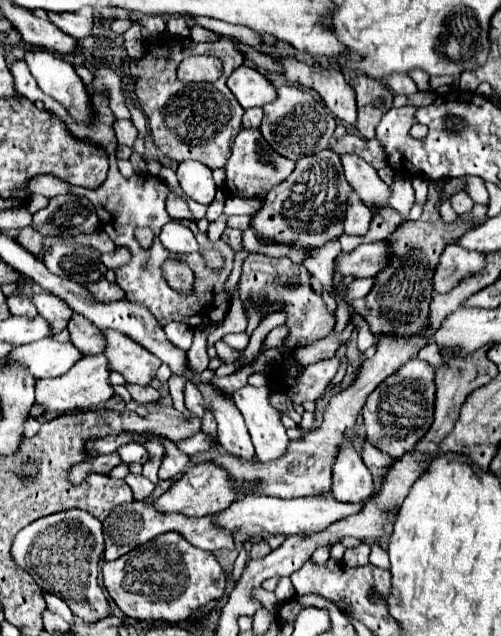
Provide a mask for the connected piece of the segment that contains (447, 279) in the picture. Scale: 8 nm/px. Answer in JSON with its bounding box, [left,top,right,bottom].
[432,245,482,293]

